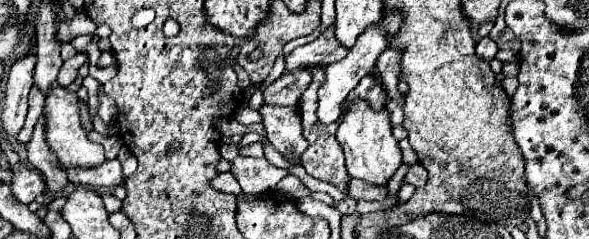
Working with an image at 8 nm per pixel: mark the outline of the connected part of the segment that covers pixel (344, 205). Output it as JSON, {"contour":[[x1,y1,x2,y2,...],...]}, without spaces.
{"contour":[[347,197,347,199,341,199,341,201,333,201,333,207,341,213,341,219,343,219,345,215,349,215,349,213,355,211,355,199]]}

